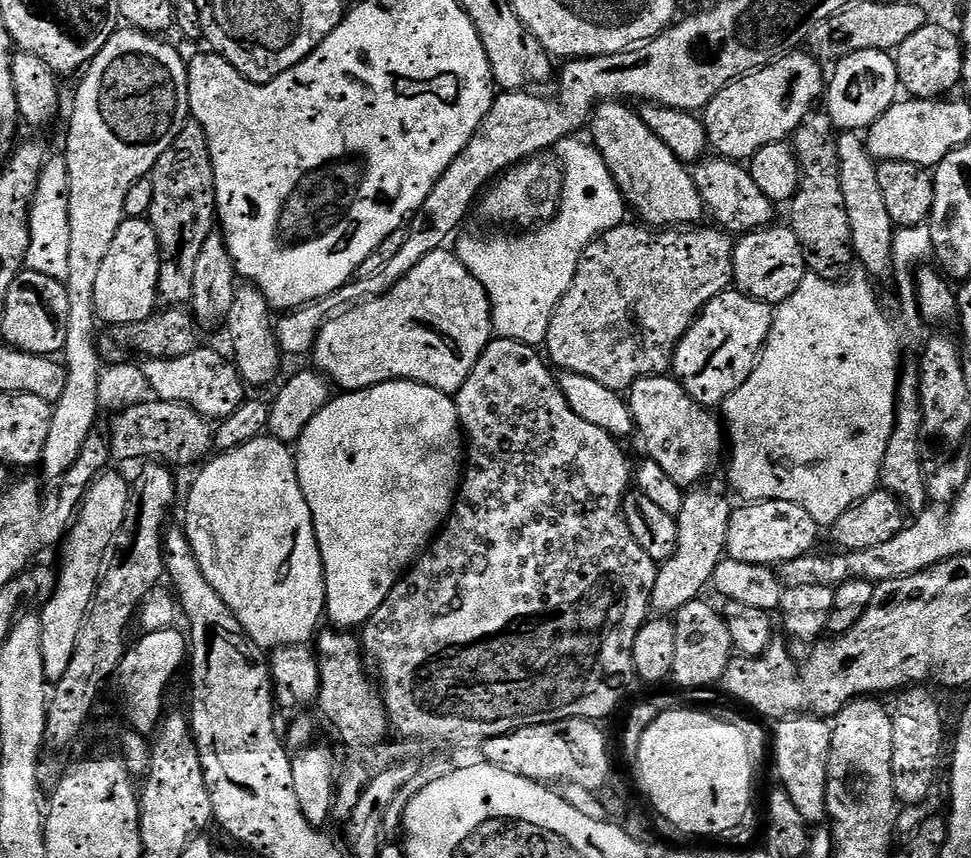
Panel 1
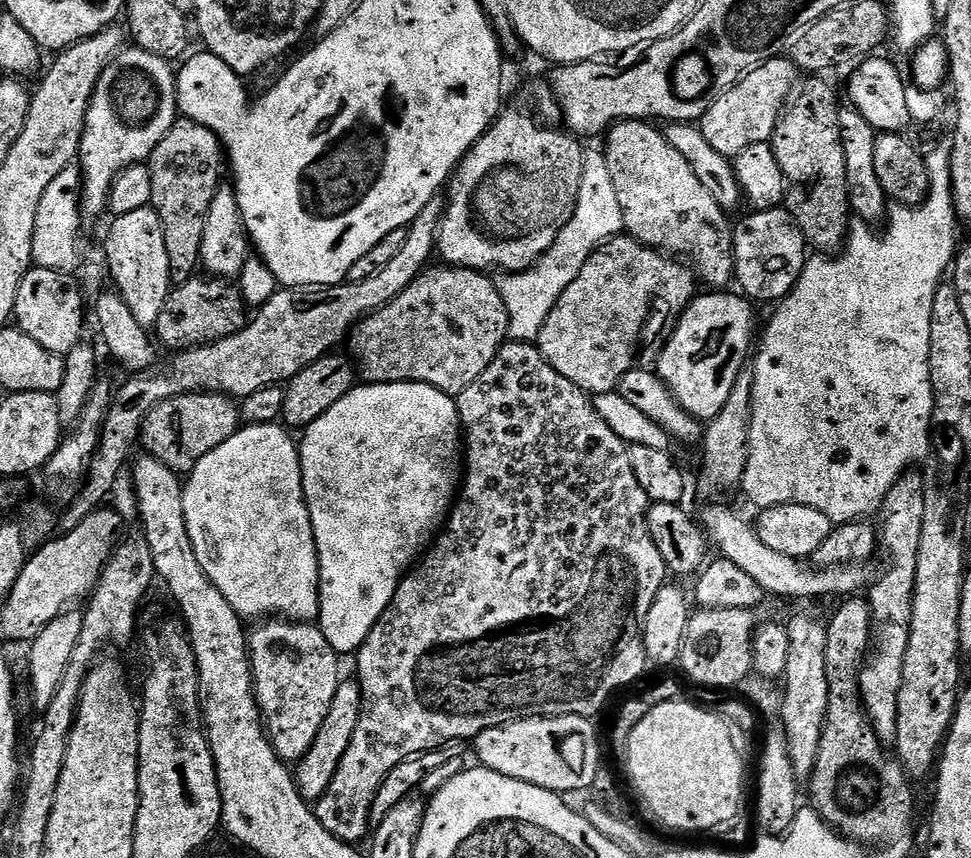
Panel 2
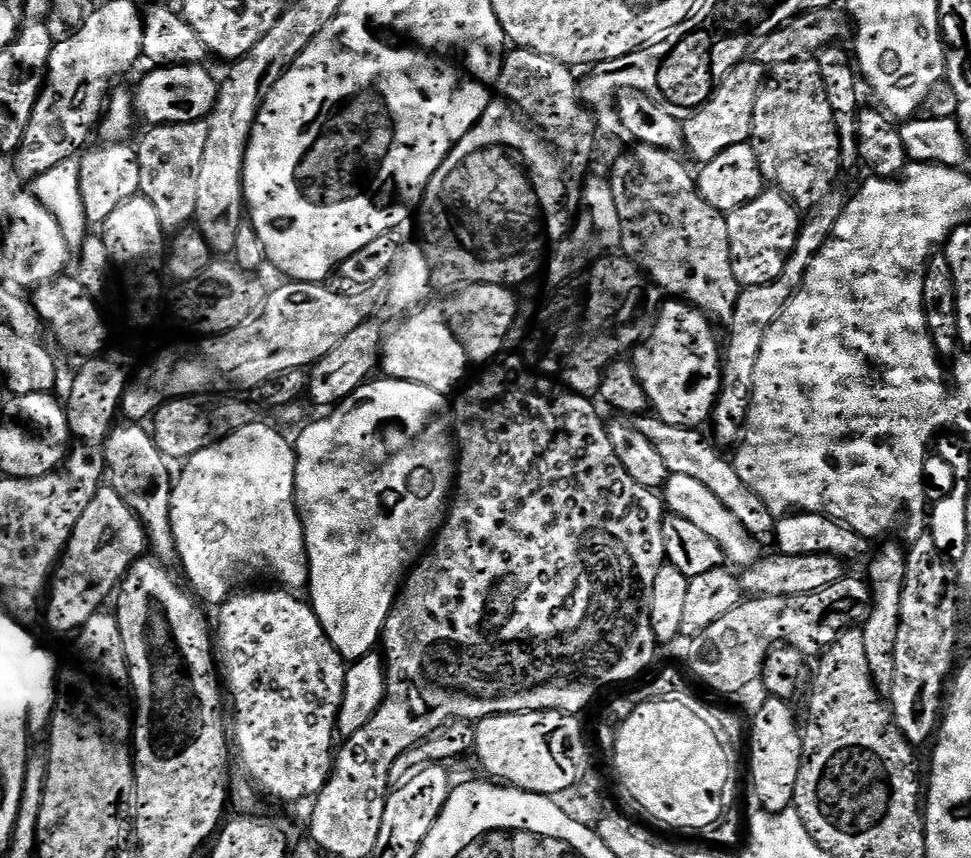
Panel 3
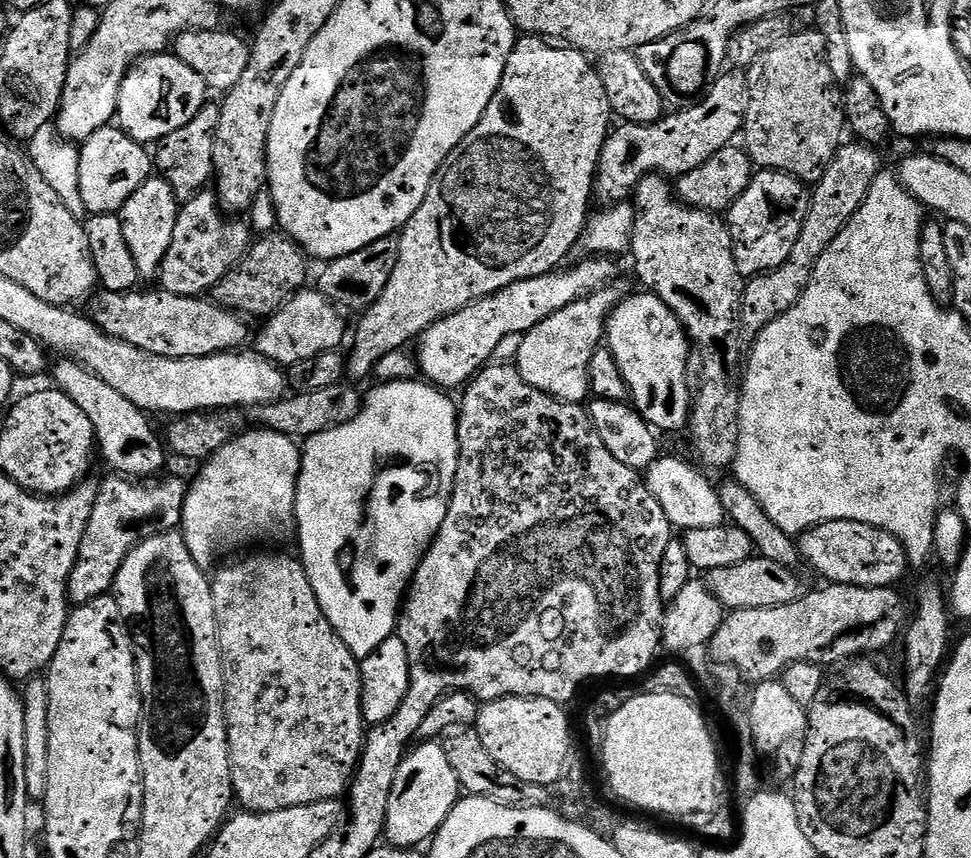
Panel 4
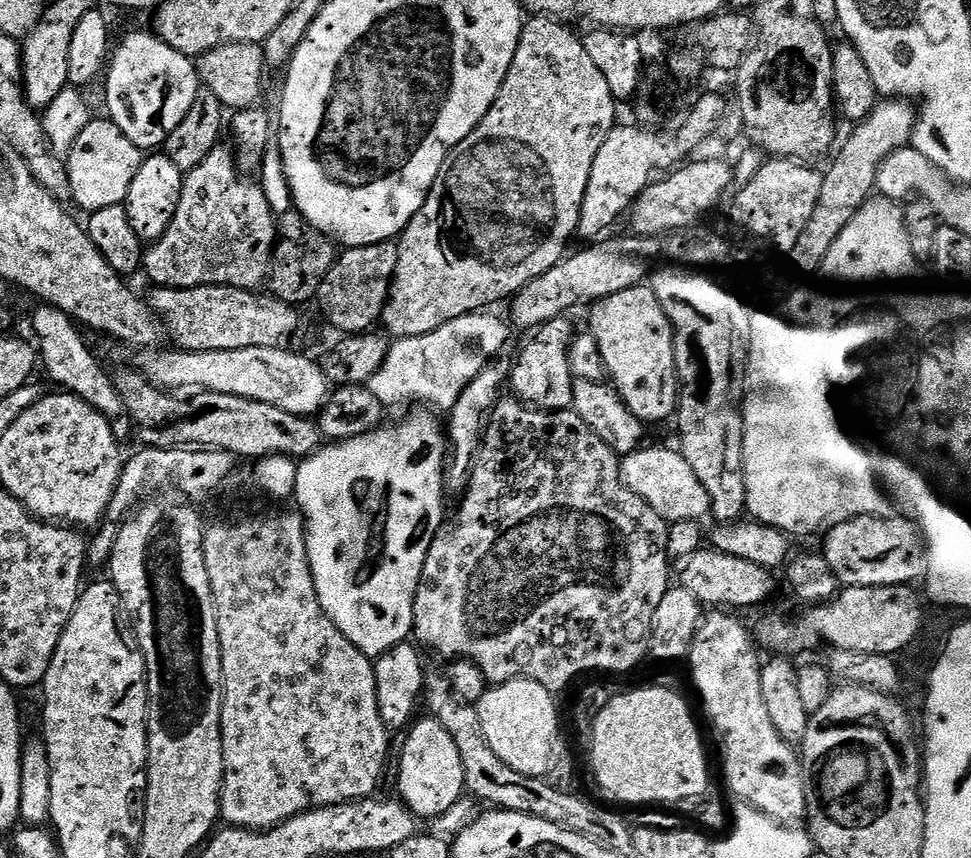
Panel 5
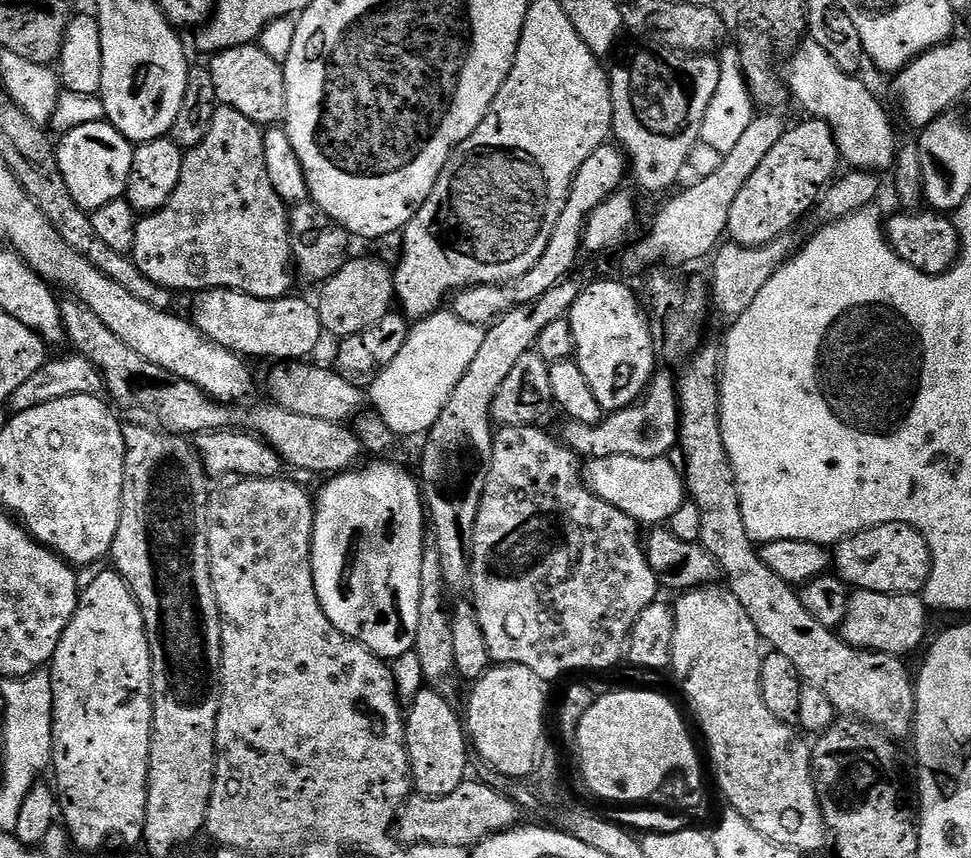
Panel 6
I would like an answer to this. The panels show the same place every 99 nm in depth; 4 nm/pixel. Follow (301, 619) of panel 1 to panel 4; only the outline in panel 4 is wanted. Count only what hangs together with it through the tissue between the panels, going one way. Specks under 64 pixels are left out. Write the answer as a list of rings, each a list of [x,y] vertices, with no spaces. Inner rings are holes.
[[[267,430],[256,431],[260,432],[237,435],[207,457],[202,464],[204,469],[187,489],[182,513],[182,535],[197,566],[202,569],[211,569],[217,562],[231,557],[235,548],[260,544],[263,540],[284,540],[296,532],[296,487],[300,477],[301,449],[291,436]]]

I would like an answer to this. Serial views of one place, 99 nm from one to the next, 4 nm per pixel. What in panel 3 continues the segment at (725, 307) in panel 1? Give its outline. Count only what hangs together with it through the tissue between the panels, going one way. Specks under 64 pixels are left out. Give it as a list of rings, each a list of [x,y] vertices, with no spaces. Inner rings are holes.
[[[675,298],[669,299],[659,309],[655,320],[646,339],[634,352],[636,376],[642,382],[642,388],[646,390],[651,411],[659,416],[662,422],[670,422],[670,426],[700,428],[704,423],[707,425],[713,419],[722,377],[722,344],[721,341],[720,344],[716,341],[716,332],[712,329],[713,321],[700,309]]]

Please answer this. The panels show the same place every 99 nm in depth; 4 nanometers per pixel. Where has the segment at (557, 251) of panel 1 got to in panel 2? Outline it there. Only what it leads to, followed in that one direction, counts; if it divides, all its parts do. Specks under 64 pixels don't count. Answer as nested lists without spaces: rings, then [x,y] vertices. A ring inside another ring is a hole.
[[[600,150],[585,151],[582,182],[578,186],[578,202],[570,222],[566,222],[566,226],[562,226],[558,238],[554,238],[550,250],[546,250],[546,254],[540,257],[532,267],[526,269],[525,272],[510,272],[501,275],[496,280],[496,289],[498,294],[502,294],[502,302],[506,306],[509,337],[513,341],[534,342],[538,338],[546,318],[550,318],[550,310],[554,310],[558,298],[562,298],[566,286],[570,286],[570,282],[574,282],[574,278],[578,278],[582,266],[586,266],[586,262],[592,257],[593,252],[607,240],[612,240],[623,232],[622,206],[618,206],[618,193],[614,191],[614,182],[610,179],[610,166],[606,166],[604,153]]]

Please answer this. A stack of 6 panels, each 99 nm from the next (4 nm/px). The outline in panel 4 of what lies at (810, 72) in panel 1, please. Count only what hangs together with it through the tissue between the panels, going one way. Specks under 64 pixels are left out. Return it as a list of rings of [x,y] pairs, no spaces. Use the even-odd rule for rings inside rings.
[[[728,70],[716,77],[702,98],[695,101],[693,108],[685,112],[665,115],[657,124],[621,123],[609,135],[600,155],[600,164],[596,168],[594,196],[600,202],[624,202],[633,195],[641,178],[653,174],[663,174],[669,178],[679,178],[690,170],[698,170],[702,162],[714,158],[718,150],[731,145],[741,135],[744,126],[744,115],[748,113],[748,78],[743,71]]]

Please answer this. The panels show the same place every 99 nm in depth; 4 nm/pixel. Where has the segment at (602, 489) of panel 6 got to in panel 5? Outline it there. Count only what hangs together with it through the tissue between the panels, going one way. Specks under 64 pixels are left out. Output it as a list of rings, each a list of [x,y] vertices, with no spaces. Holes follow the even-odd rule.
[[[675,447],[647,448],[623,457],[620,476],[624,485],[654,510],[658,510],[664,520],[673,524],[683,520],[703,521],[703,516],[709,515],[710,498],[702,482],[698,482],[694,470],[690,470],[690,462],[686,462],[686,458]]]

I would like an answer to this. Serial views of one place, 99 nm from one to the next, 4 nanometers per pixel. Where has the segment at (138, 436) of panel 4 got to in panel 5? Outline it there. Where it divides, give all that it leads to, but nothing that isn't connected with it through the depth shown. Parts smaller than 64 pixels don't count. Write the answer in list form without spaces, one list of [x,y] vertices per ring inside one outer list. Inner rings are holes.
[[[51,306],[36,307],[40,308],[36,308],[32,312],[32,332],[36,335],[38,360],[42,368],[48,371],[49,378],[57,384],[55,387],[80,400],[85,400],[90,406],[94,406],[94,410],[98,410],[109,420],[119,421],[119,416],[123,417],[126,411],[116,389],[116,381],[110,372],[108,376],[107,370],[100,365],[99,358],[88,349],[81,325],[62,310]]]

